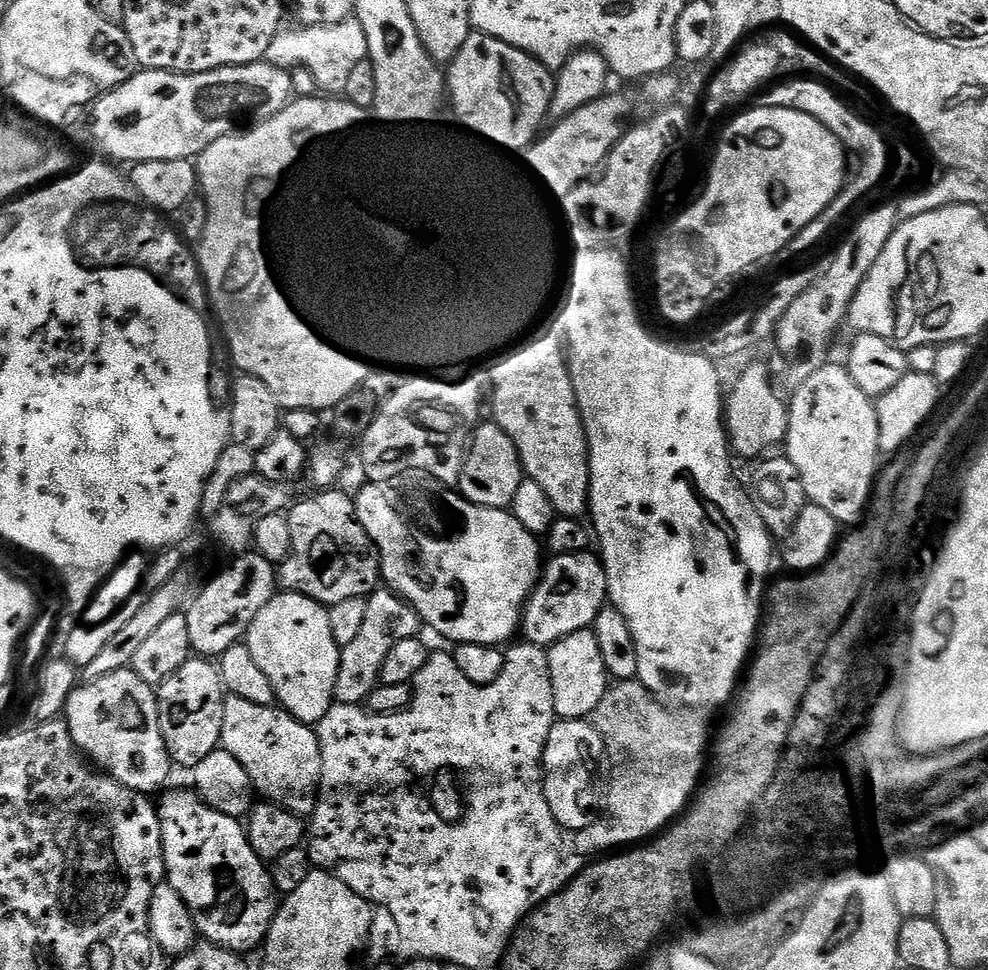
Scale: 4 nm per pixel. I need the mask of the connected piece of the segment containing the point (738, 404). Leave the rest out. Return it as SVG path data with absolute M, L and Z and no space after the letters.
M748 368L740 376L740 381L726 396L726 431L730 448L737 457L765 455L767 448L783 445L784 435L788 429L788 410L785 401L776 397L772 384L764 372Z

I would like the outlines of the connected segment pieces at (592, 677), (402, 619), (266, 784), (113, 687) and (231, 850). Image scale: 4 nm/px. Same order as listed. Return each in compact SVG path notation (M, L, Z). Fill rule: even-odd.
M583 628L547 649L550 666L550 688L554 690L554 710L562 720L582 720L591 717L598 702L607 694L610 677L606 662L602 662L602 650L592 628Z
M377 590L367 597L367 601L366 618L359 633L354 637L354 642L350 642L350 646L340 650L338 678L334 682L335 703L340 706L363 705L380 683L382 662L386 662L390 650L394 650L398 642L421 635L420 615L399 594L391 590Z
M228 694L224 697L220 743L223 751L234 754L246 766L253 789L259 795L261 792L265 801L280 804L295 816L311 817L322 774L322 750L315 727L295 720L279 706L254 706L246 698Z
M126 667L114 674L106 674L106 678L81 683L70 694L62 713L72 741L101 773L111 776L130 790L145 794L156 791L159 793L165 787L163 784L167 782L168 775L174 771L172 759L168 757L166 750L166 742L162 738L156 697L153 685L142 682L142 678L138 678L138 674L134 674L131 667Z
M165 791L163 795L159 797L161 800L158 800L166 883L170 886L174 886L174 890L178 890L178 894L182 898L182 902L186 902L186 906L190 910L192 921L196 924L197 933L199 933L207 943L217 944L219 948L228 948L231 952L235 952L237 954L248 954L248 951L250 951L251 948L259 949L261 945L263 945L265 938L268 936L268 927L272 925L272 920L276 916L276 909L278 907L278 893L272 886L269 865L265 863L265 861L261 860L258 854L254 854L254 850L248 841L248 833L245 825L241 823L240 820L230 818L226 814L218 814L218 810L214 810L211 806L205 804L204 801L196 795L195 791L167 792L168 791Z

